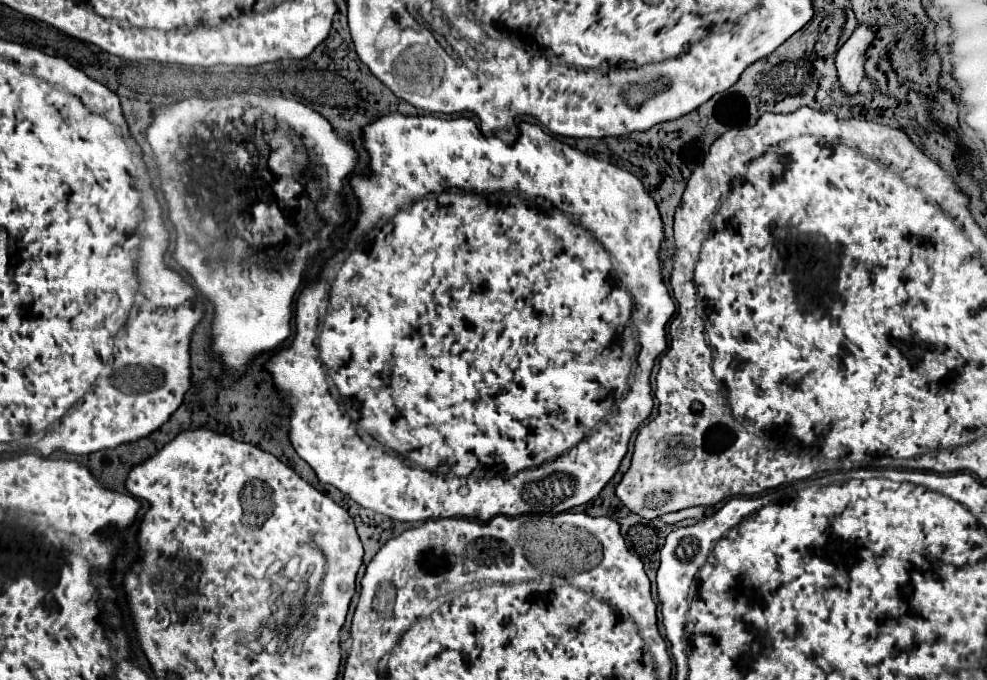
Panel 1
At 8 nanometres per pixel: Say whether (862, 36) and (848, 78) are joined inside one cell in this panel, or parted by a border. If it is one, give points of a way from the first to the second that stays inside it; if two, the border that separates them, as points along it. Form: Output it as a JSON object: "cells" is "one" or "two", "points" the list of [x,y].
{"cells":"one","points":[[845,60]]}

